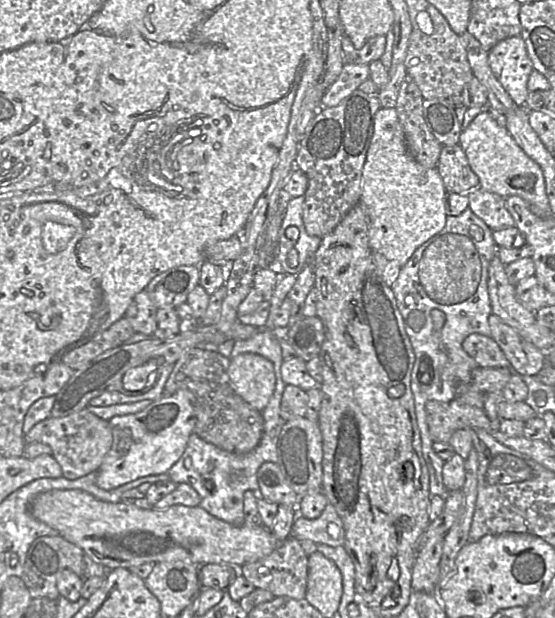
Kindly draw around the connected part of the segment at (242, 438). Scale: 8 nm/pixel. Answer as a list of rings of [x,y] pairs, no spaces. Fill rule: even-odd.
[[[193,348],[184,352],[173,364],[162,397],[179,389],[189,390],[195,397],[195,426],[193,432],[204,441],[228,452],[244,454],[252,451],[263,435],[262,411],[254,409],[233,389],[228,376],[230,357],[219,351]]]

